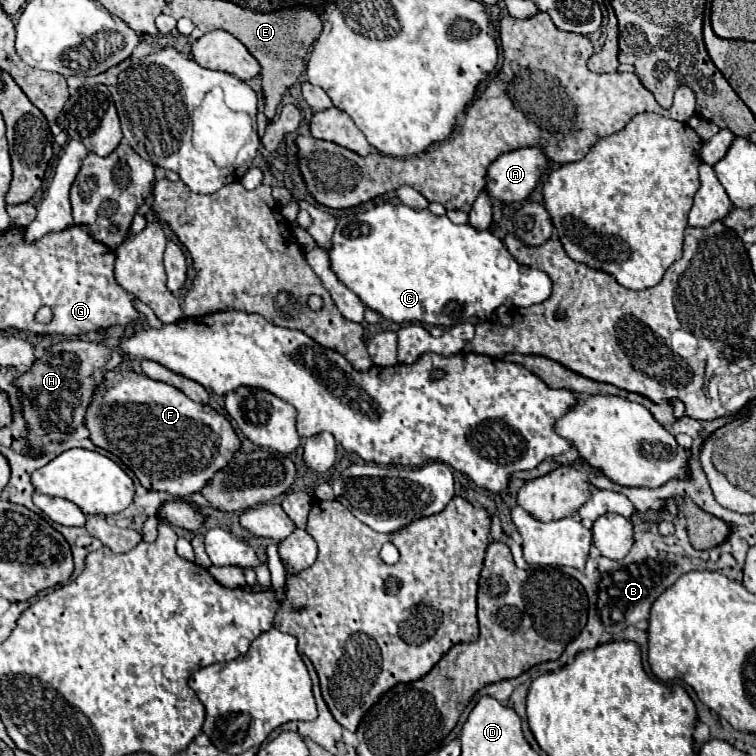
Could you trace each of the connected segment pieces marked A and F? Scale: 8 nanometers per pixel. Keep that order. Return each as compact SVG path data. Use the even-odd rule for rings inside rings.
M539 146L519 148L499 156L487 170L487 192L503 202L525 200L549 170L551 160Z
M117 372L115 378L105 384L105 390L99 394L95 390L87 410L87 428L91 430L91 442L129 466L145 488L163 490L171 496L185 496L201 490L203 484L207 484L215 472L225 468L233 454L241 448L235 428L221 412L207 404L193 402L171 384L151 380L149 376L137 372Z

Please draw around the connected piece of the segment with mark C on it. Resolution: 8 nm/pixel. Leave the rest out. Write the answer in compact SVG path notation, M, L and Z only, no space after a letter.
M381 204L367 212L339 218L329 256L337 278L353 290L365 306L397 324L421 322L449 328L467 320L489 320L491 312L503 304L507 308L541 304L551 294L551 278L543 270L521 266L491 230L477 230L471 224L457 226L447 216L413 210L405 204Z

